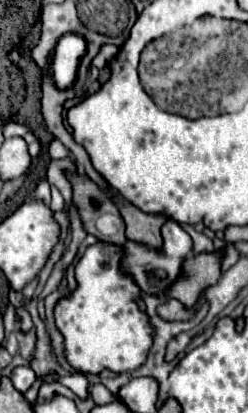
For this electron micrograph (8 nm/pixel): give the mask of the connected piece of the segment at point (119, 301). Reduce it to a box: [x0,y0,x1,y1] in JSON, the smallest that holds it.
[55,245,153,375]

